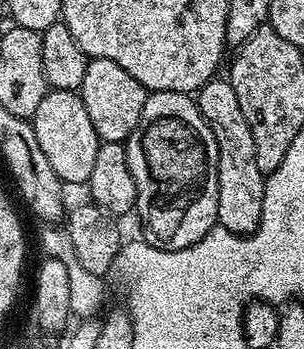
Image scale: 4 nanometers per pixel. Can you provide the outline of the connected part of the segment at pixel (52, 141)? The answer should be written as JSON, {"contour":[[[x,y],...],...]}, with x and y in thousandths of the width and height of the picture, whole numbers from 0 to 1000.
{"contour":[[[178,255],[125,295],[125,318],[99,338],[112,387],[125,387],[125,413],[138,421],[138,436],[151,441],[164,479],[178,479],[178,501],[214,533],[273,533],[296,513],[296,487],[309,479],[309,453],[322,444],[322,421],[332,401],[309,375],[309,352],[296,352],[296,327],[283,318],[283,295],[270,295],[260,264],[204,261]]]}

